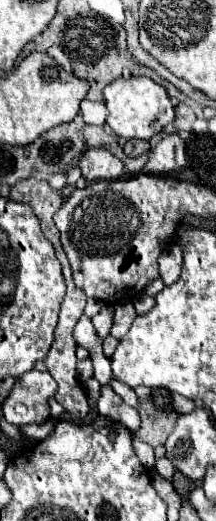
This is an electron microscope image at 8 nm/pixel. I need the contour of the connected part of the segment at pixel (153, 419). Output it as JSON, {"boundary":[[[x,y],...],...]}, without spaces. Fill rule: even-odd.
{"boundary":[[[139,399],[137,410],[141,418],[141,426],[134,437],[138,437],[140,441],[156,447],[154,453],[156,453],[156,461],[164,457],[164,447],[162,443],[166,441],[166,437],[172,433],[174,429],[174,423],[176,423],[176,417],[178,413],[176,411],[166,411],[164,405],[158,405],[154,403],[154,399],[145,400]]]}

